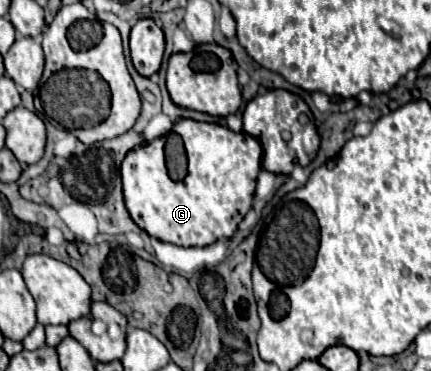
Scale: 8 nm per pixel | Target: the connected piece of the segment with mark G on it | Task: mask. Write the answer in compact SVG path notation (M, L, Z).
M189 118L177 120L173 130L183 138L185 152L189 158L189 172L181 182L169 178L164 152L165 136L129 150L127 158L121 164L124 202L133 222L149 236L155 236L163 242L171 242L177 246L207 246L221 238L231 238L233 232L237 230L239 220L251 208L253 202L255 182L261 170L259 142L245 132L233 132L215 122L197 122Z

